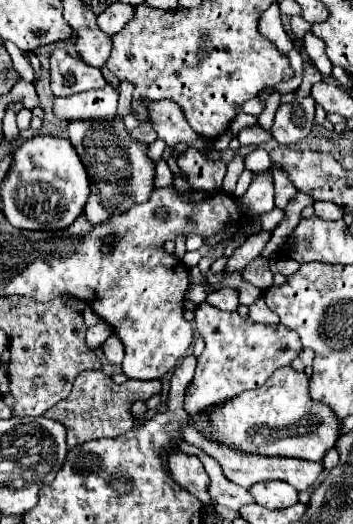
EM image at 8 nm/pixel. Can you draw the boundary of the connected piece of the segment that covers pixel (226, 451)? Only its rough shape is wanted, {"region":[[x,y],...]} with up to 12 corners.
{"region":[[201,435],[183,438],[218,460],[225,477],[251,489],[285,481],[309,491],[325,471],[321,461],[239,453]]}

